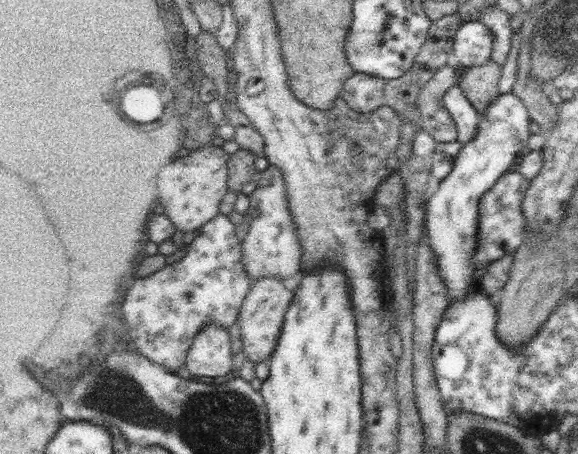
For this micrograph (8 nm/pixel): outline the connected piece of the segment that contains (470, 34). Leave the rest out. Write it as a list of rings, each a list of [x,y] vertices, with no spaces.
[[[480,21],[464,22],[454,35],[453,54],[462,66],[482,65],[491,59],[494,36]]]

